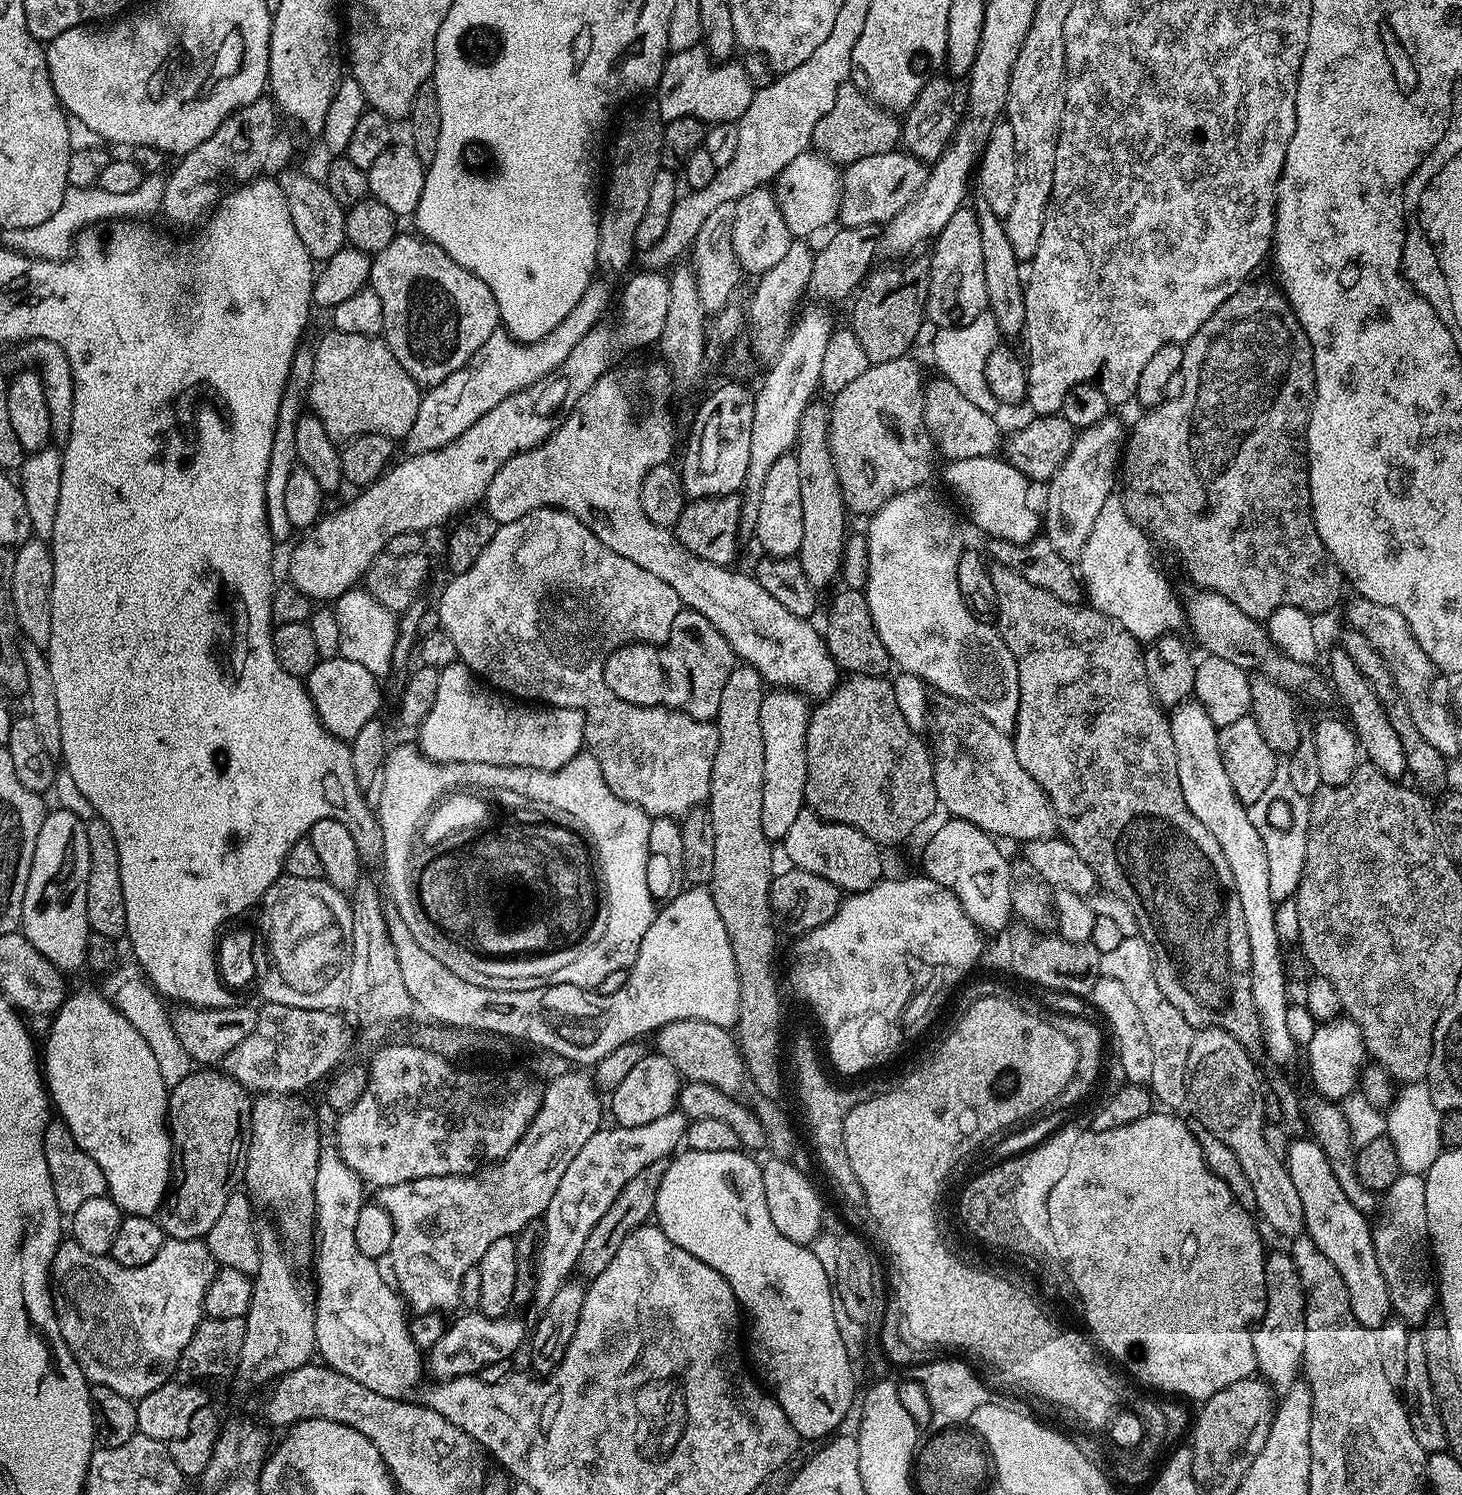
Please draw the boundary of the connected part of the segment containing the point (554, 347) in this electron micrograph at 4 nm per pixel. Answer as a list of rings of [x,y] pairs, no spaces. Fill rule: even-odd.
[[[593,282],[586,294],[582,294],[578,306],[574,306],[574,310],[562,318],[560,325],[533,344],[521,344],[504,330],[490,334],[490,338],[482,342],[480,349],[469,358],[467,364],[463,364],[441,384],[431,385],[421,395],[418,418],[414,418],[414,426],[406,437],[407,451],[412,454],[429,452],[454,442],[466,434],[466,430],[470,430],[478,418],[490,414],[490,410],[494,410],[502,398],[510,398],[510,394],[550,375],[557,366],[566,362],[566,354],[570,354],[570,350],[574,350],[574,346],[578,346],[578,342],[582,342],[582,338],[586,338],[586,334],[590,334],[590,330],[601,323],[600,315],[607,304],[607,286]]]

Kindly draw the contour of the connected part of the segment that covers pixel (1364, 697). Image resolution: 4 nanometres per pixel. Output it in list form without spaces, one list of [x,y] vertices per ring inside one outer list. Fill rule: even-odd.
[[[1339,646],[1333,647],[1333,652],[1328,656],[1328,668],[1332,671],[1330,675],[1330,688],[1338,699],[1344,703],[1348,711],[1347,723],[1352,725],[1352,731],[1356,734],[1356,742],[1361,753],[1366,755],[1367,763],[1374,765],[1382,774],[1386,774],[1391,780],[1400,780],[1407,773],[1406,754],[1402,754],[1402,742],[1398,742],[1398,733],[1386,718],[1386,710],[1382,710],[1382,702],[1378,702],[1378,694],[1366,678],[1358,671],[1358,666],[1351,660],[1350,654]]]

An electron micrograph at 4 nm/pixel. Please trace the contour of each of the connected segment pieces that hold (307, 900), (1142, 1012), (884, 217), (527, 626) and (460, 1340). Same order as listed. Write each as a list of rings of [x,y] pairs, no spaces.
[[[281,874],[279,878],[277,878],[274,883],[270,885],[270,887],[266,890],[266,894],[264,895],[264,899],[262,903],[259,905],[258,908],[258,916],[260,912],[260,924],[258,920],[258,928],[259,931],[262,933],[262,940],[264,943],[264,940],[266,943],[268,943],[268,952],[270,955],[272,955],[272,977],[269,978],[269,980],[264,980],[261,979],[258,984],[258,992],[261,992],[262,995],[265,997],[263,998],[267,1003],[270,1004],[281,1004],[282,1006],[290,1006],[291,1008],[305,1008],[306,1010],[336,1010],[341,1007],[344,1003],[344,995],[346,994],[346,978],[350,974],[350,954],[352,953],[352,905],[350,903],[349,897],[345,895],[343,892],[339,892],[337,888],[334,886],[330,886],[327,882],[327,880],[321,878],[321,879],[316,879],[316,878],[298,878],[298,877],[292,877],[288,876],[285,874]]]
[[[1137,934],[1124,937],[1114,950],[1100,953],[1100,974],[1114,978],[1114,982],[1122,982],[1126,995],[1134,1001],[1138,1014],[1146,1026],[1146,1035],[1150,1038],[1150,1051],[1154,1053],[1154,1070],[1150,1081],[1150,1091],[1157,1105],[1165,1104],[1165,1109],[1176,1110],[1189,1103],[1188,1099],[1188,1071],[1186,1062],[1190,1062],[1190,1046],[1194,1029],[1190,1022],[1162,994],[1156,977],[1156,959],[1152,948],[1144,941],[1144,937]]]
[[[904,150],[874,154],[870,158],[862,158],[847,165],[843,169],[840,182],[839,223],[845,228],[887,224],[920,193],[928,173],[925,161],[916,160]]]
[[[539,508],[530,514],[522,514],[522,518],[514,522],[499,525],[493,538],[478,555],[477,561],[465,573],[453,575],[449,580],[449,584],[440,592],[438,624],[454,642],[459,663],[465,664],[481,681],[487,682],[493,689],[509,697],[519,698],[524,702],[539,702],[541,705],[553,708],[573,708],[581,712],[584,715],[584,742],[587,751],[591,752],[594,758],[598,758],[598,766],[602,768],[602,778],[606,780],[606,786],[618,799],[638,806],[649,818],[658,816],[683,818],[689,811],[699,809],[707,801],[714,754],[718,750],[718,730],[715,723],[694,720],[681,712],[672,712],[669,708],[643,708],[637,704],[622,702],[622,698],[615,696],[604,681],[604,663],[616,648],[621,648],[624,644],[659,646],[668,639],[670,626],[674,626],[674,618],[680,612],[682,605],[678,594],[674,594],[674,590],[666,586],[662,578],[642,570],[642,566],[634,566],[630,558],[614,554],[610,546],[601,542],[585,524],[578,522],[578,518],[574,518],[569,512],[563,512],[560,508]]]
[[[472,1310],[468,1316],[460,1316],[453,1324],[445,1327],[442,1338],[430,1349],[426,1356],[426,1368],[436,1375],[437,1381],[453,1380],[459,1376],[474,1376],[483,1368],[494,1362],[511,1361],[512,1355],[520,1348],[520,1343],[526,1340],[526,1324],[520,1320],[512,1320],[508,1316],[499,1316],[491,1320],[489,1316],[480,1315]]]

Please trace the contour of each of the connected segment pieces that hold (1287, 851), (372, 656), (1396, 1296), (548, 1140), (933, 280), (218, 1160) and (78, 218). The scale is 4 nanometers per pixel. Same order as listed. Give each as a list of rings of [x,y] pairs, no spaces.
[[[1280,770],[1270,786],[1266,786],[1266,794],[1262,794],[1259,805],[1251,809],[1254,830],[1258,830],[1262,846],[1266,846],[1266,863],[1270,866],[1270,894],[1277,902],[1293,899],[1302,878],[1308,841],[1308,805],[1305,796],[1298,794],[1290,784],[1287,771]]]
[[[363,587],[351,588],[334,601],[338,618],[338,638],[340,639],[340,655],[350,658],[350,662],[358,662],[366,666],[370,674],[384,678],[390,674],[394,642],[396,641],[397,613],[392,612],[378,598],[374,598]]]
[[[1401,1172],[1400,1177],[1394,1182],[1394,1186],[1390,1186],[1388,1191],[1383,1193],[1382,1199],[1378,1204],[1378,1215],[1376,1218],[1377,1220],[1374,1220],[1374,1227],[1372,1228],[1374,1254],[1378,1258],[1378,1266],[1382,1270],[1382,1278],[1386,1278],[1386,1286],[1388,1287],[1390,1302],[1392,1303],[1392,1312],[1409,1326],[1423,1325],[1428,1313],[1433,1311],[1438,1304],[1438,1280],[1434,1275],[1433,1261],[1430,1259],[1424,1176]]]
[[[584,1070],[568,1071],[572,1072],[564,1072],[557,1080],[552,1080],[549,1084],[546,1084],[540,1109],[538,1110],[538,1114],[534,1114],[534,1118],[530,1122],[526,1134],[522,1134],[522,1138],[514,1146],[514,1150],[510,1150],[510,1154],[506,1154],[502,1159],[496,1161],[495,1164],[487,1165],[470,1176],[418,1178],[414,1182],[398,1182],[398,1186],[386,1186],[375,1193],[375,1203],[382,1205],[386,1210],[386,1214],[390,1214],[390,1218],[394,1222],[394,1236],[390,1255],[394,1264],[395,1277],[397,1278],[396,1288],[402,1297],[403,1303],[411,1311],[413,1308],[416,1312],[424,1312],[420,1314],[445,1314],[444,1312],[450,1311],[452,1307],[457,1307],[460,1304],[460,1287],[462,1286],[462,1278],[466,1274],[466,1270],[477,1267],[482,1254],[486,1254],[487,1248],[493,1242],[498,1242],[498,1238],[515,1237],[532,1220],[538,1220],[543,1217],[544,1211],[550,1206],[550,1198],[554,1198],[554,1190],[558,1190],[558,1182],[562,1182],[562,1174],[566,1174],[566,1169],[569,1168],[570,1162],[574,1162],[578,1150],[582,1150],[582,1146],[586,1146],[586,1142],[590,1142],[590,1138],[594,1138],[594,1134],[600,1131],[602,1127],[602,1121],[600,1121],[601,1093],[598,1091],[593,1077],[589,1073],[587,1076],[584,1073],[587,1071]]]
[[[968,206],[959,208],[950,217],[950,222],[942,226],[931,248],[932,256],[928,260],[927,319],[931,323],[933,320],[937,329],[963,328],[974,322],[974,318],[983,314],[988,306],[986,274],[982,262],[982,230],[978,230],[975,211]]]
[[[193,1070],[168,1093],[168,1130],[172,1138],[172,1179],[168,1194],[160,1205],[158,1219],[165,1237],[174,1240],[199,1240],[207,1237],[210,1226],[222,1214],[230,1194],[241,1187],[244,1158],[252,1119],[253,1097],[224,1070]]]
[[[160,174],[145,175],[144,181],[138,190],[130,190],[130,194],[110,194],[98,186],[91,188],[68,187],[62,198],[62,206],[41,222],[39,226],[26,226],[25,228],[3,229],[3,247],[13,253],[21,252],[21,257],[29,260],[66,260],[73,251],[77,235],[89,226],[96,226],[99,220],[107,222],[120,222],[125,218],[140,218],[143,212],[152,212],[161,207],[164,202],[165,177]]]

